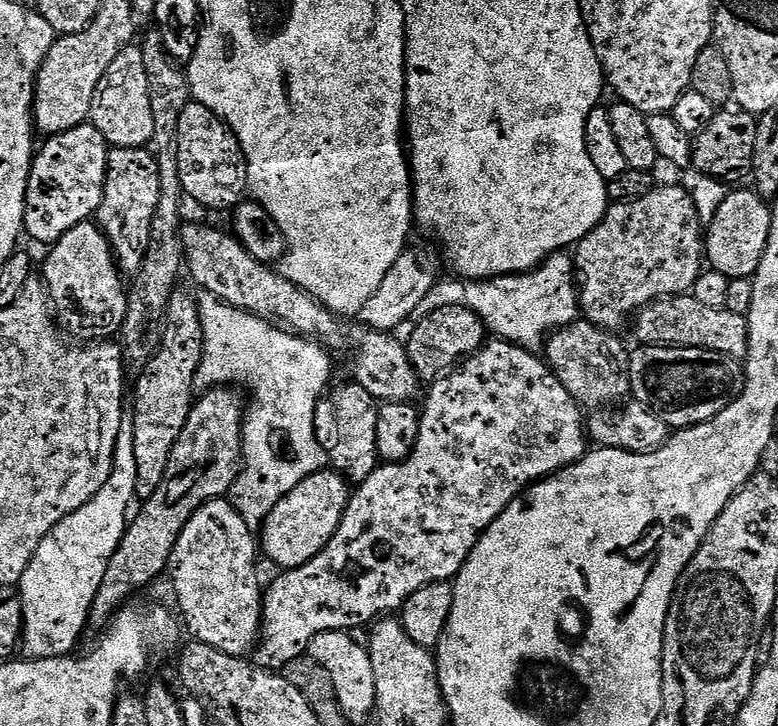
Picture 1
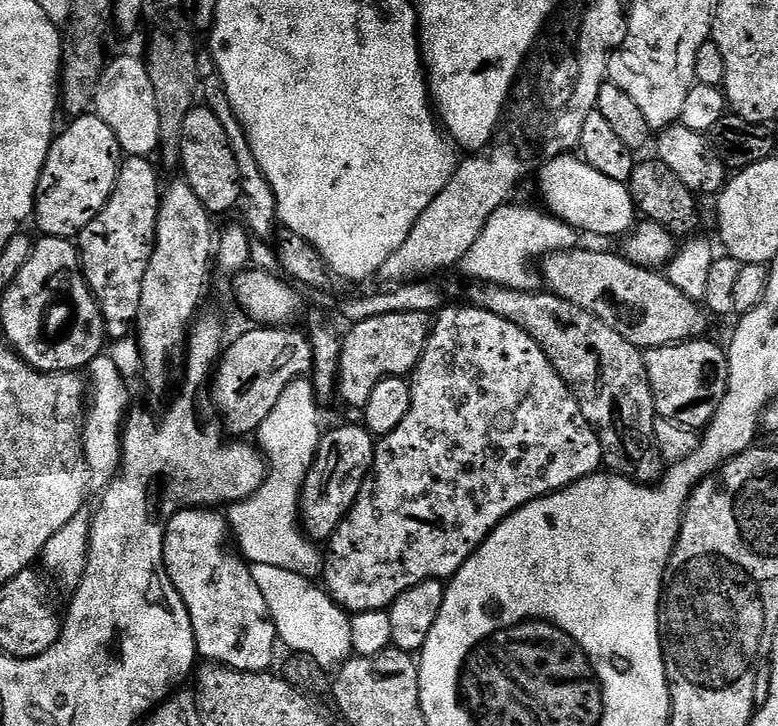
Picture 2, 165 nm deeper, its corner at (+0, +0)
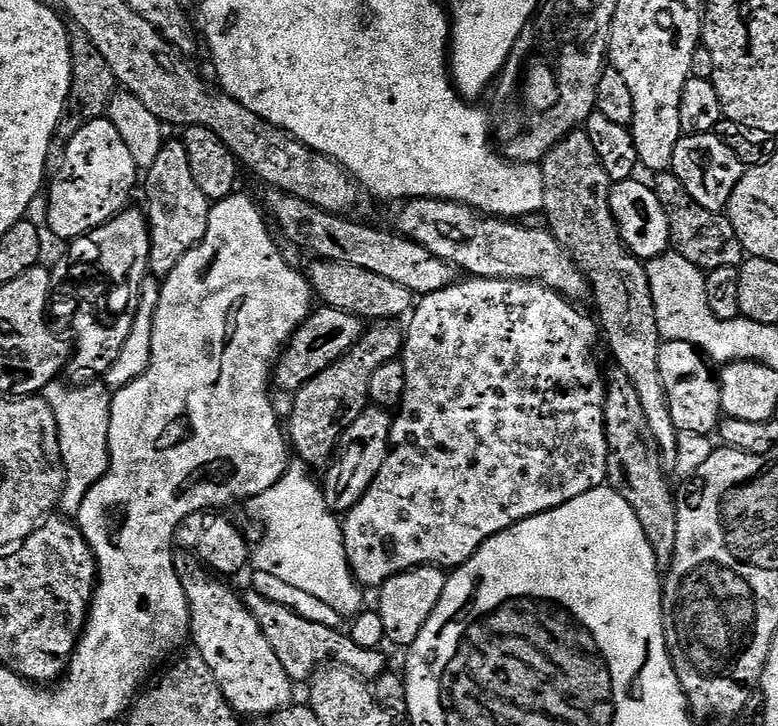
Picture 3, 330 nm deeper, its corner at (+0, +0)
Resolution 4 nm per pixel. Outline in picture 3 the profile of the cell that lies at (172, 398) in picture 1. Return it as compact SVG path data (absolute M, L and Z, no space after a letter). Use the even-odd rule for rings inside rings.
M172 138L165 139L162 150L158 150L158 159L155 160L154 166L146 169L145 178L142 180L142 188L144 184L144 196L148 199L148 208L146 207L146 215L148 218L148 230L152 234L152 245L150 246L150 272L153 277L163 278L170 274L170 270L174 270L174 266L178 266L178 262L182 262L184 255L188 253L198 242L202 242L202 238L206 234L206 226L210 222L210 210L213 201L206 198L206 194L202 194L202 189L198 187L198 182L194 182L194 173L190 170L190 157L186 154L186 146L183 139Z

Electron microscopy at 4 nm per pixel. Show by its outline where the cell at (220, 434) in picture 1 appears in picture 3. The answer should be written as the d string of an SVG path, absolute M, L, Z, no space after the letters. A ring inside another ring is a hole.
M320 306L305 320L304 325L289 338L274 365L274 384L287 394L295 394L310 378L322 374L338 358L342 358L358 342L366 327L361 317L346 310Z

